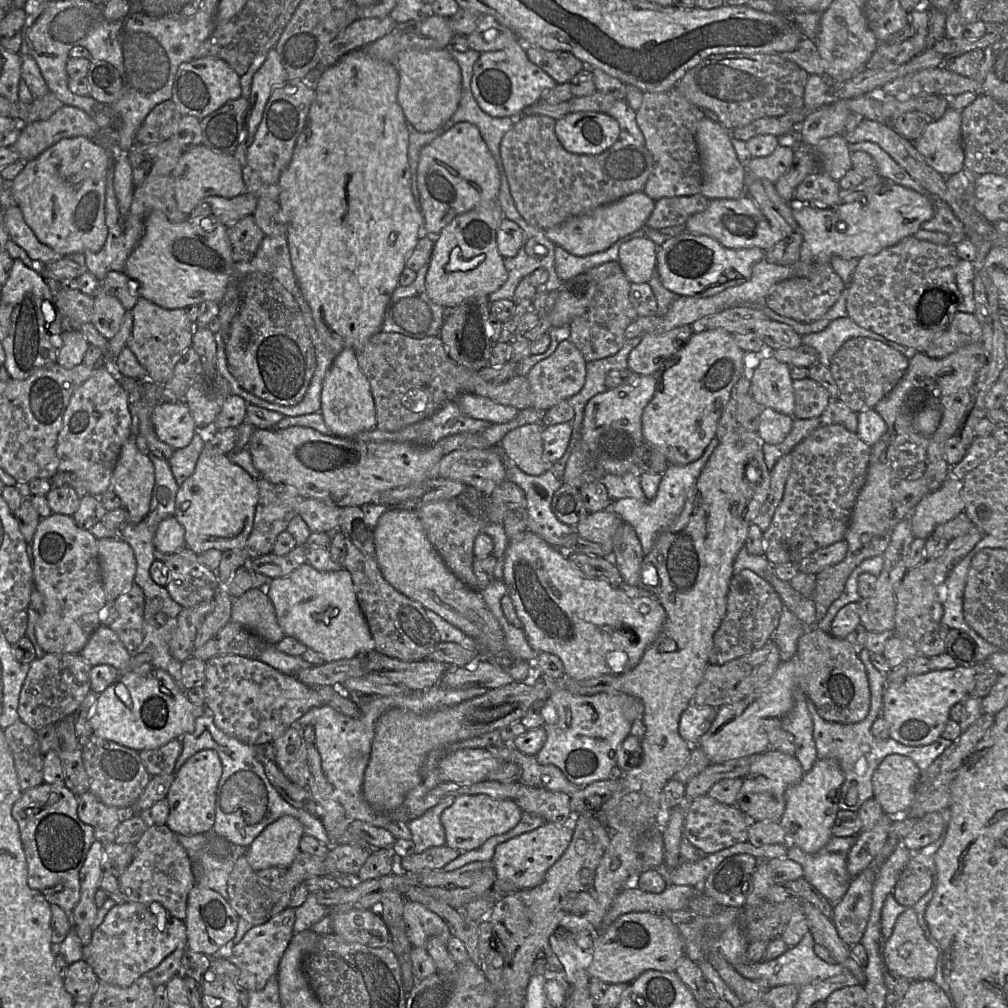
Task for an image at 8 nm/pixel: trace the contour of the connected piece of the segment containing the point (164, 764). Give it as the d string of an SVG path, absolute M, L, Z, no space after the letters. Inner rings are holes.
M181 738L172 739L165 745L139 751L140 758L147 772L151 776L174 773L175 763L183 750Z

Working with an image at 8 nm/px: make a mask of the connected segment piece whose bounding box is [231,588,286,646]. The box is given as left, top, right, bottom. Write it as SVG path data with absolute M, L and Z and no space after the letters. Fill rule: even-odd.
M250 589L233 599L231 619L274 646L286 636L265 589Z

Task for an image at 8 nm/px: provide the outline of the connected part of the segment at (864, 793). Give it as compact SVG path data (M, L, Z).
M863 648L859 653L860 660L865 666L870 688L870 708L867 716L858 723L840 724L823 719L813 702L807 698L807 709L813 723L813 738L816 745L818 759L835 760L844 773L844 782L840 791L839 808L857 812L862 804L873 798L872 777L882 762L890 754L900 754L911 758L921 772L924 772L932 762L939 757L953 741L940 736L933 743L926 746L906 746L892 738L879 740L871 732L873 722L881 716L883 695L887 685L887 676L874 667L870 661L870 651Z

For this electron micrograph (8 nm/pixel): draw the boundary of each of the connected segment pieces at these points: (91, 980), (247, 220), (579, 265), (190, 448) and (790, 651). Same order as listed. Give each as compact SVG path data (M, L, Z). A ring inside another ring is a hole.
M83 960L70 964L63 979L65 990L75 1003L90 1003L98 983L92 968Z
M248 215L227 227L227 232L235 262L251 260L265 236L253 215Z
M623 238L619 239L608 249L587 256L576 256L567 252L561 246L555 249L555 268L562 281L585 273L589 269L605 262L618 261L619 249L623 244Z
M204 432L195 433L189 445L174 450L168 460L173 476L179 486L194 472L205 442L206 435Z
M784 606L779 625L772 637L779 649L781 661L788 661L795 656L798 640L806 629L802 621Z

